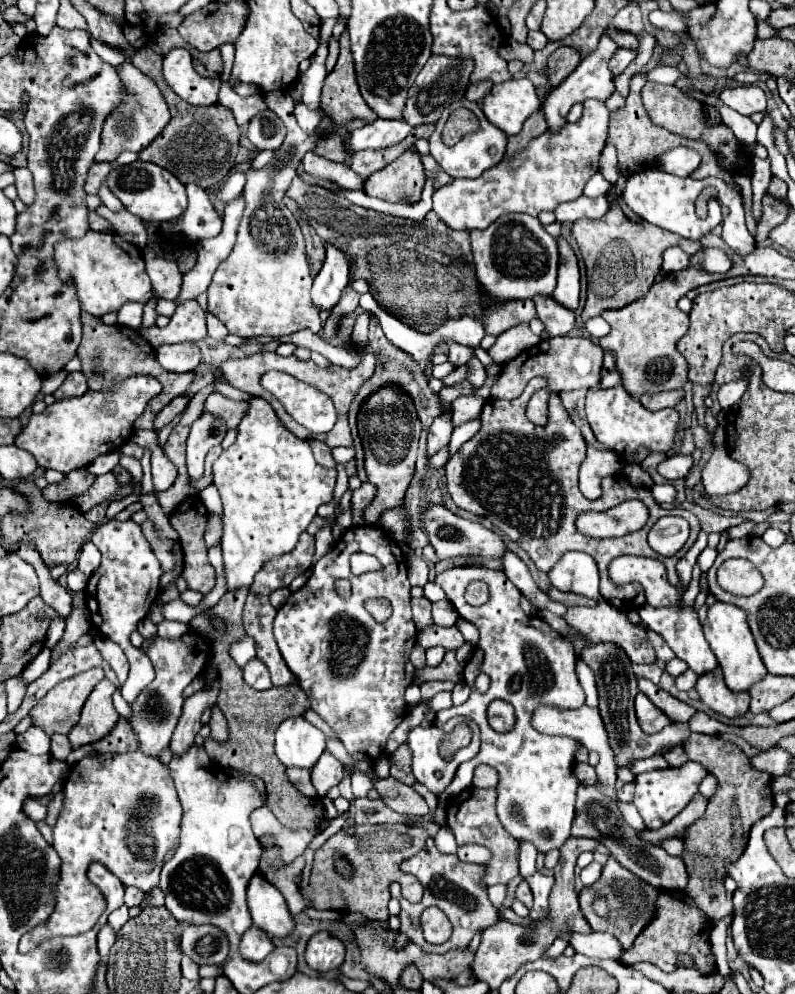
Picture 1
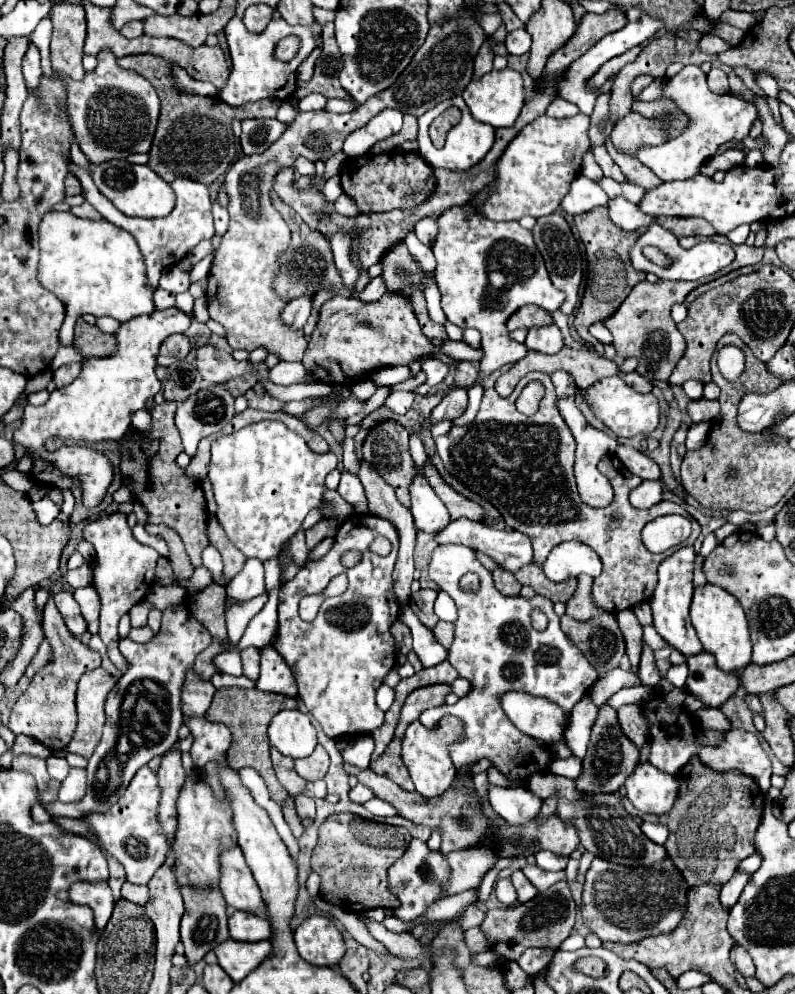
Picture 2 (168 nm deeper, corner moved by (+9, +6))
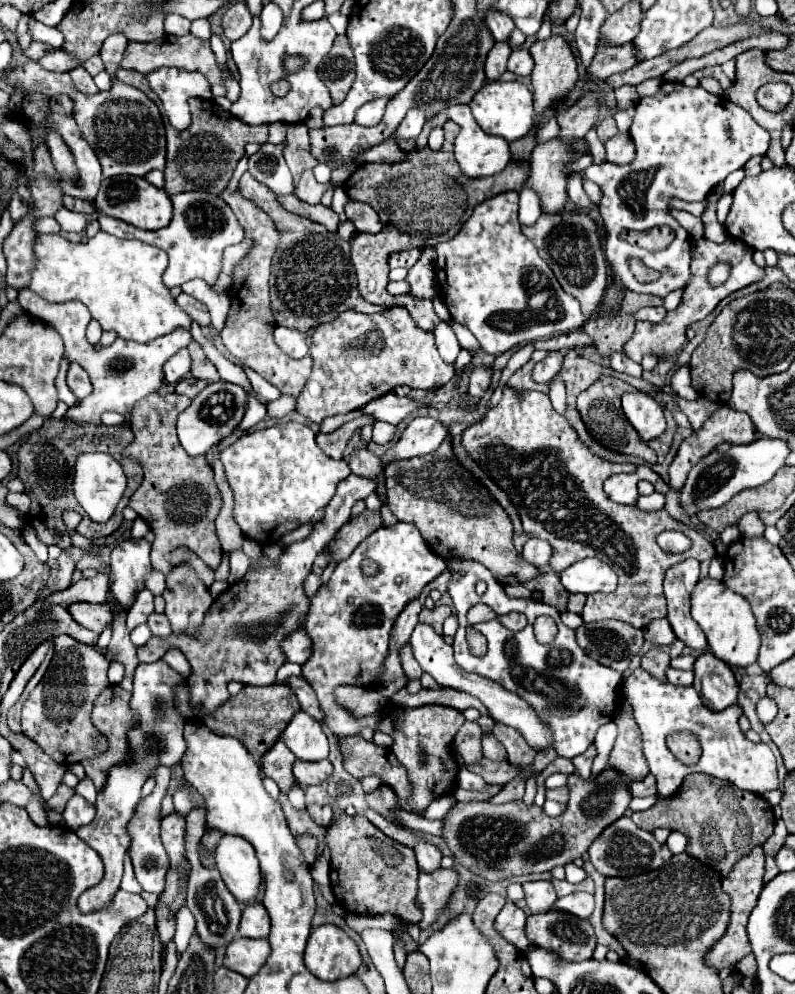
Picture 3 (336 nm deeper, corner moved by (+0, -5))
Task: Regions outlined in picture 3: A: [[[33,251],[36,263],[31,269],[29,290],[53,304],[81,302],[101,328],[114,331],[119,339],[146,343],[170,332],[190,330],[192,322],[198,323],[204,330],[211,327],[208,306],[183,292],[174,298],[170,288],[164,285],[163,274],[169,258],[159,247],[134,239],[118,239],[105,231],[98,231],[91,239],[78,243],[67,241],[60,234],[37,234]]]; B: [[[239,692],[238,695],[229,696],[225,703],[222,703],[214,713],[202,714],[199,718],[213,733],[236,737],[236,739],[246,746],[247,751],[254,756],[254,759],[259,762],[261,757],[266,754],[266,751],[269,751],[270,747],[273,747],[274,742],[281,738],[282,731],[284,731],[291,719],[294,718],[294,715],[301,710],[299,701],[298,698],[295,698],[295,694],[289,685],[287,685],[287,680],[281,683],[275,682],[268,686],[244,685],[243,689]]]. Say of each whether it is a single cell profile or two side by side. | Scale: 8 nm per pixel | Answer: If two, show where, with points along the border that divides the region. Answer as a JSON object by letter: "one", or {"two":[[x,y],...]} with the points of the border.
{"A":{"two":[[175,298],[175,302],[193,321]]},"B":"one"}

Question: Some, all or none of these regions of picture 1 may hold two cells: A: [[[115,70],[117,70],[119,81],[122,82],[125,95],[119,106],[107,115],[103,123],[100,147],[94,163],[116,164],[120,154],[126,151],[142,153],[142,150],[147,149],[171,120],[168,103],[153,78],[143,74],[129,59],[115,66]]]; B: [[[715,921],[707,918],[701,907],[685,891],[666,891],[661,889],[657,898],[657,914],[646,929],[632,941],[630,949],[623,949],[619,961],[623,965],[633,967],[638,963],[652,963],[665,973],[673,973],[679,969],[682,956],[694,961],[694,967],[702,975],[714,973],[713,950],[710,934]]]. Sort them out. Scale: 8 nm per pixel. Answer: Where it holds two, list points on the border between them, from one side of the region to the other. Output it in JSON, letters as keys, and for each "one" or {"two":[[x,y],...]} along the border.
{"A":"one","B":"one"}

